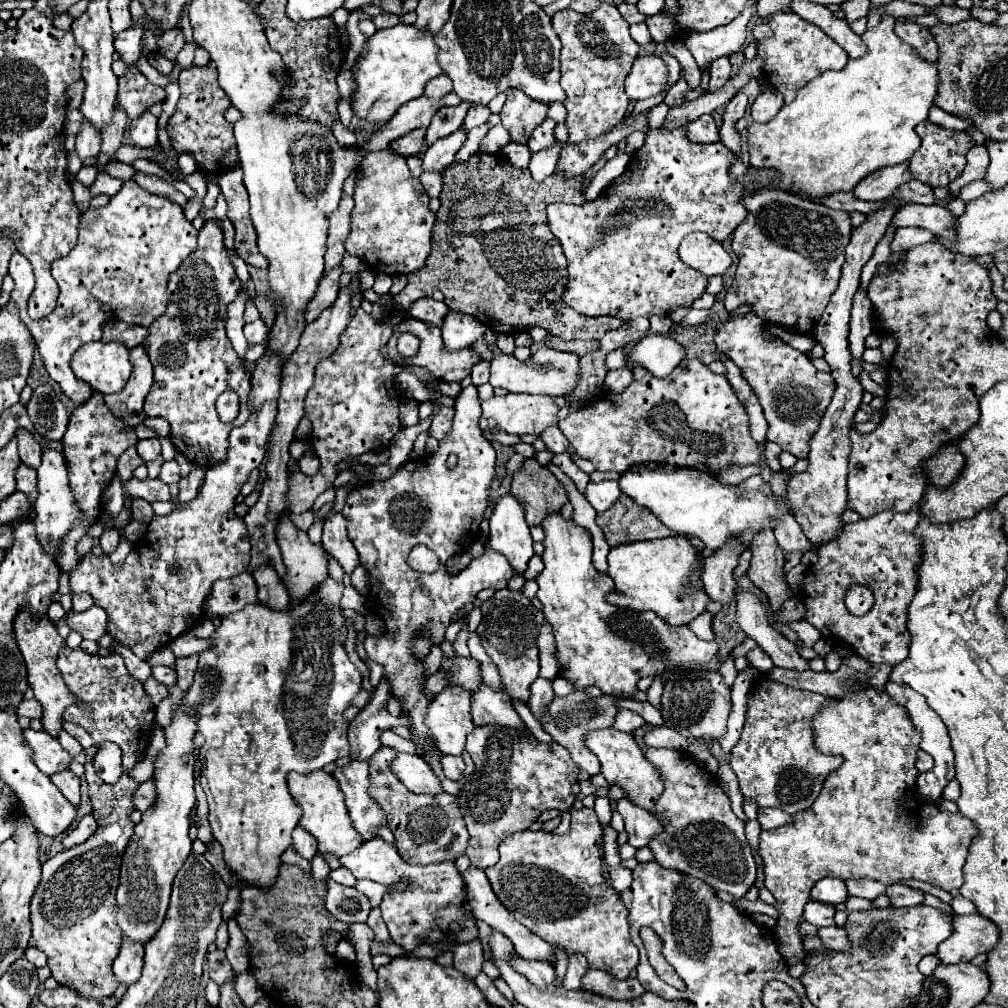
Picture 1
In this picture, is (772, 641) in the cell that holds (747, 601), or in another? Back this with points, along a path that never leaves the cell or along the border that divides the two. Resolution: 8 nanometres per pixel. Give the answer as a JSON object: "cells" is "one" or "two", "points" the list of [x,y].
{"cells":"one","points":[[754,632]]}

